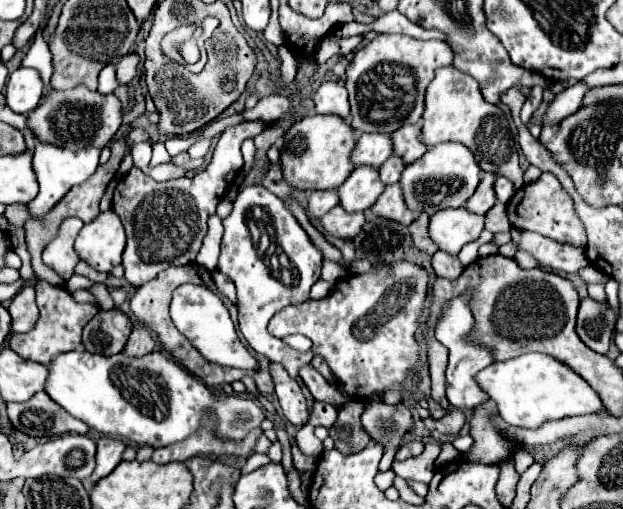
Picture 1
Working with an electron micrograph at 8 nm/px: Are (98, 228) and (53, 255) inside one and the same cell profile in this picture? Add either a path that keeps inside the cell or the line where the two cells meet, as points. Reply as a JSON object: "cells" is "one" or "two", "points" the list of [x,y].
{"cells":"two","points":[[80,261],[74,246],[76,238],[80,230],[85,226],[85,223]]}

